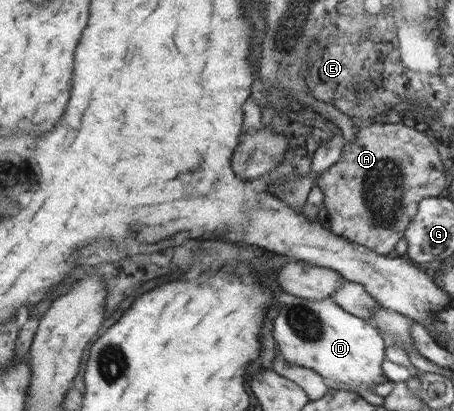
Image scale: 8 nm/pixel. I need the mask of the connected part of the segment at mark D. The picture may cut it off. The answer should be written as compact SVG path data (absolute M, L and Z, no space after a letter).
M332 297L323 301L311 301L302 298L291 298L293 302L283 304L283 310L273 320L273 336L279 345L283 358L288 364L304 366L321 375L329 390L371 390L373 385L383 383L381 364L385 360L385 344L381 334L353 314L347 313L333 301Z

